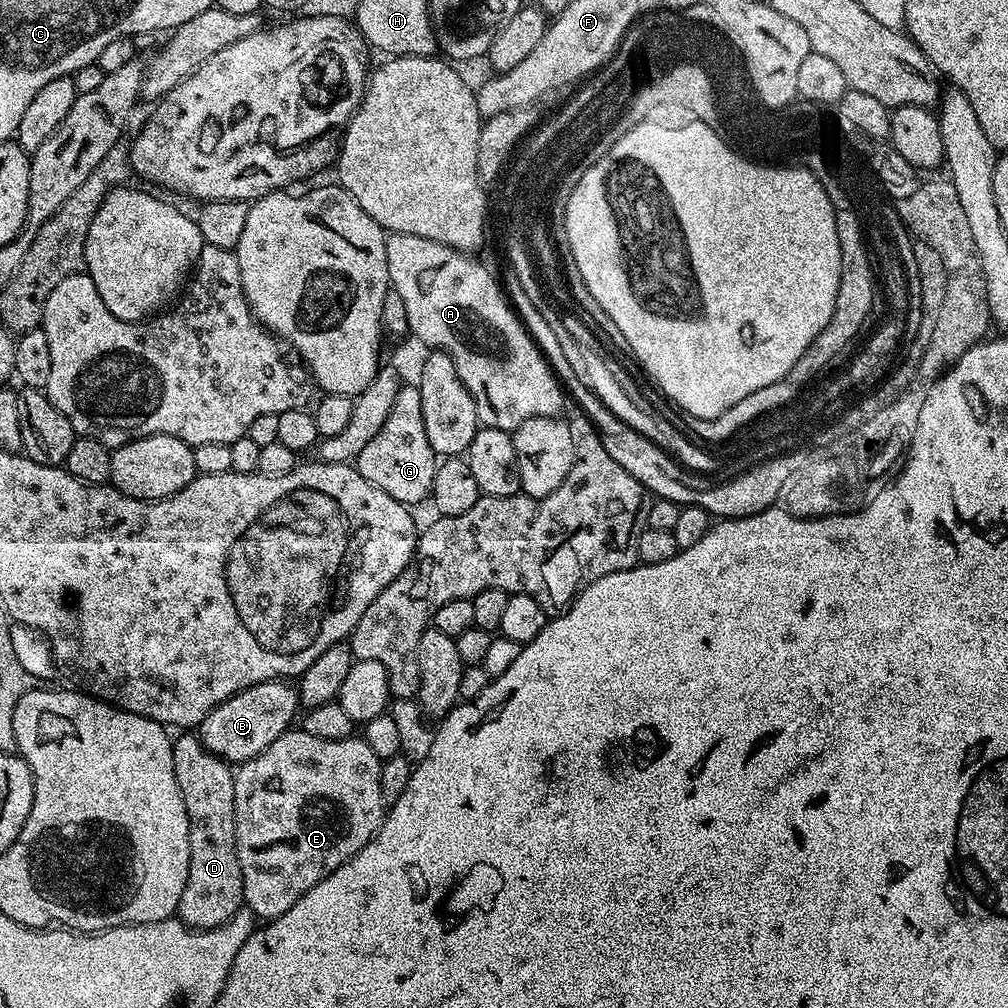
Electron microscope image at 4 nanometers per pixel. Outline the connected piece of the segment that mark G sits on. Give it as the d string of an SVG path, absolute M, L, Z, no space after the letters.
M402 386L398 398L394 398L394 406L390 406L390 418L382 422L382 430L356 455L354 466L366 482L378 486L378 490L386 490L399 504L420 506L432 495L437 463L436 451L426 439L419 387Z

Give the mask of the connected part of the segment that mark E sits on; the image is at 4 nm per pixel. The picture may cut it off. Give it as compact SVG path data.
M303 730L283 732L262 754L239 765L234 772L236 853L242 870L244 904L261 921L277 920L302 894L358 854L382 826L386 805L380 785L382 761L356 734L345 740L314 738Z

